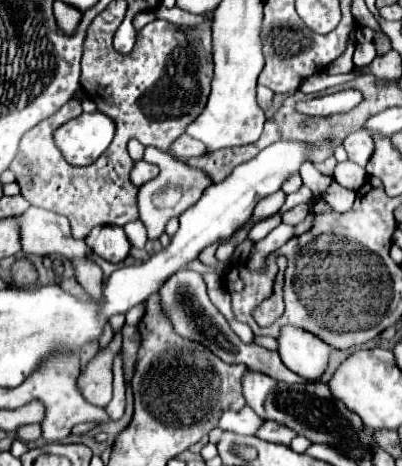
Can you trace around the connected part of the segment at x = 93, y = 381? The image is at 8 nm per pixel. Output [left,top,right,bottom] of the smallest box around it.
[77,332,121,406]

